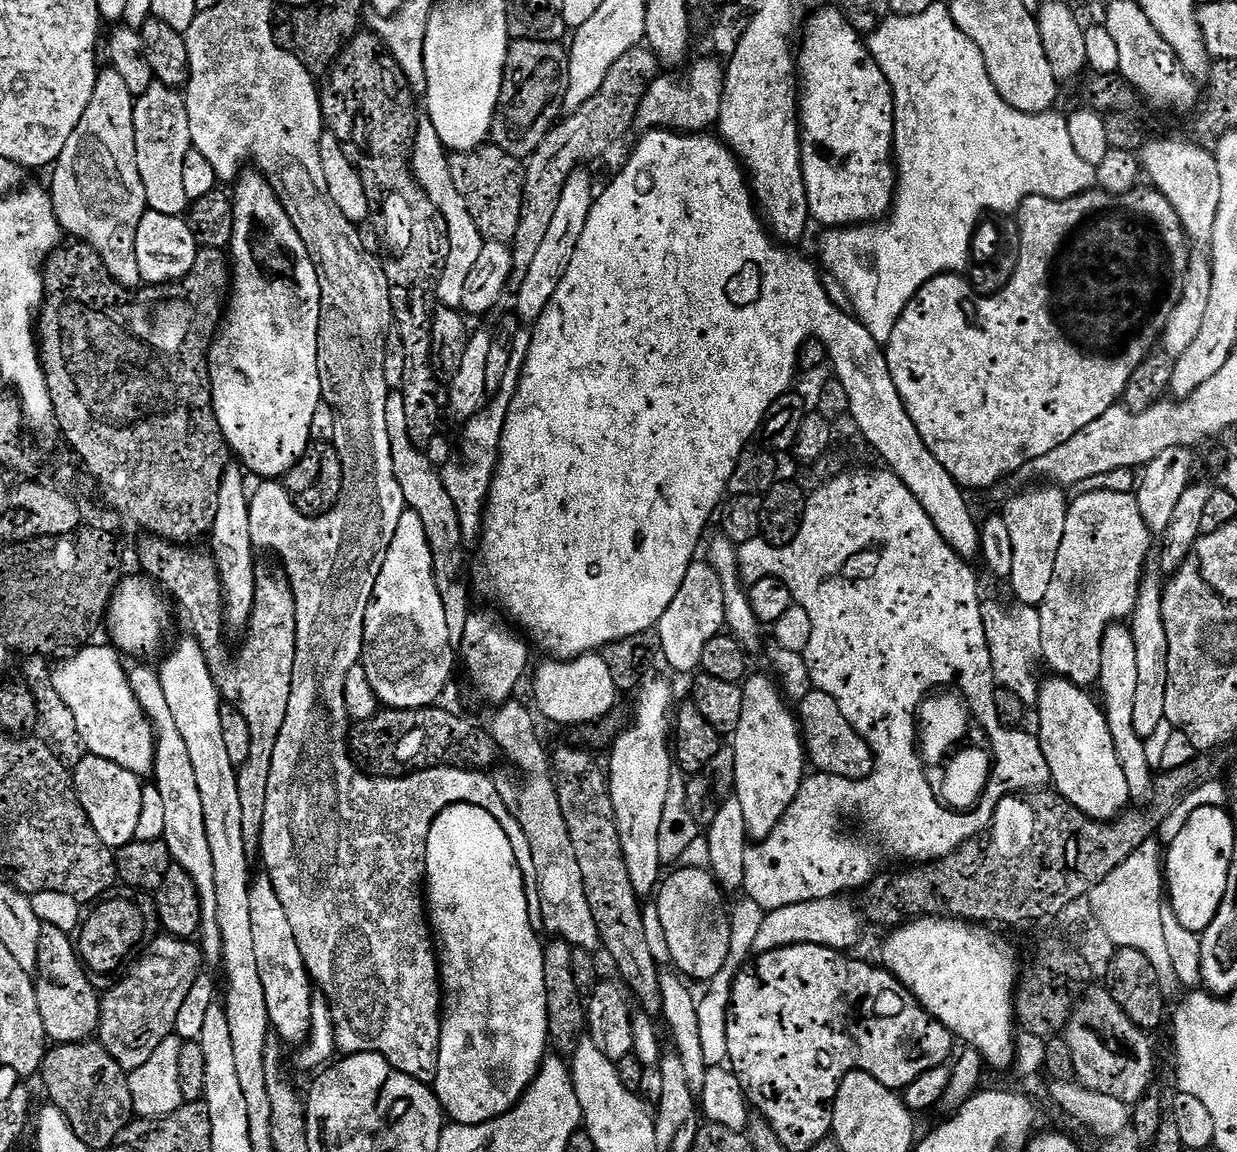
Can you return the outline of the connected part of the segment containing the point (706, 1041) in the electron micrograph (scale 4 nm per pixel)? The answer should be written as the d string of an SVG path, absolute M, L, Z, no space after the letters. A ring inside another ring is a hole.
M747 896L741 897L741 899L735 906L731 907L729 913L729 920L731 922L730 954L726 956L726 962L723 963L718 974L709 981L707 985L707 988L709 988L706 994L703 997L700 996L698 1000L705 1060L708 1066L712 1068L723 1065L729 1057L727 1023L725 1022L725 1018L731 1011L733 983L740 969L745 966L754 952L755 940L758 937L758 931L760 930L760 926L762 926L766 913L765 907L762 907L758 901ZM723 1017L724 1021L722 1020Z

